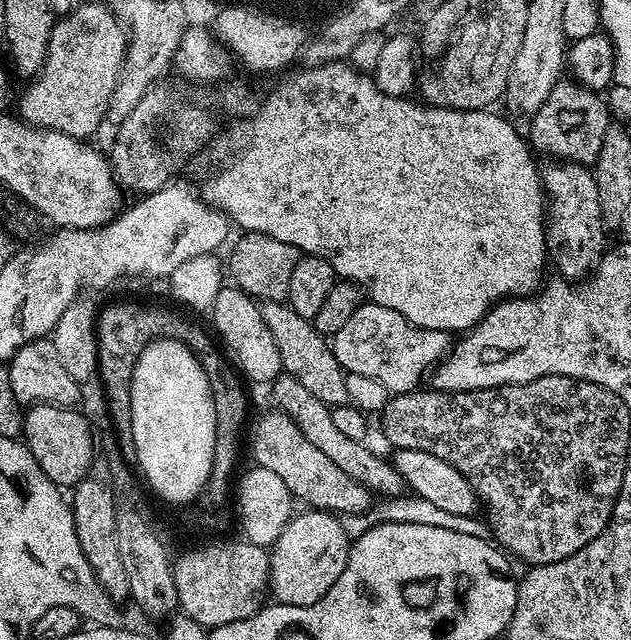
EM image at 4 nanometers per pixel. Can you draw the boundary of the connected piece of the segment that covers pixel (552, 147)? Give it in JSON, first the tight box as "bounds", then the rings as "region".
{"bounds":[528,81,612,165],"region":[[[559,81],[552,89],[552,93],[548,93],[548,99],[544,101],[544,105],[540,105],[540,109],[529,120],[529,123],[528,143],[539,156],[540,154],[551,155],[550,159],[554,161],[593,165],[596,157],[600,157],[600,145],[604,145],[604,133],[608,133],[612,125],[612,116],[609,106],[599,92],[580,87],[573,81]]]}

